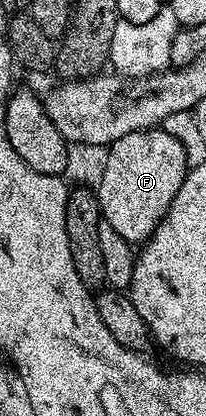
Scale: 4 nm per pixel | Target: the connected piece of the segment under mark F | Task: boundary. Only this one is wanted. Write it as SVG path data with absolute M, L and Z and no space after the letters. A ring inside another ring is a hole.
M153 128L150 130L139 130L138 132L130 132L130 136L122 136L122 140L113 142L108 147L109 156L107 157L106 170L102 175L100 185L95 187L96 197L100 200L100 212L103 221L110 224L110 228L114 228L114 232L118 232L118 236L122 236L122 240L126 240L130 244L143 244L147 242L150 235L156 231L156 223L158 216L168 213L170 204L174 200L174 196L178 192L178 188L182 188L184 183L184 175L188 173L190 167L188 165L188 157L182 148L182 144L174 136L170 136L163 128Z

